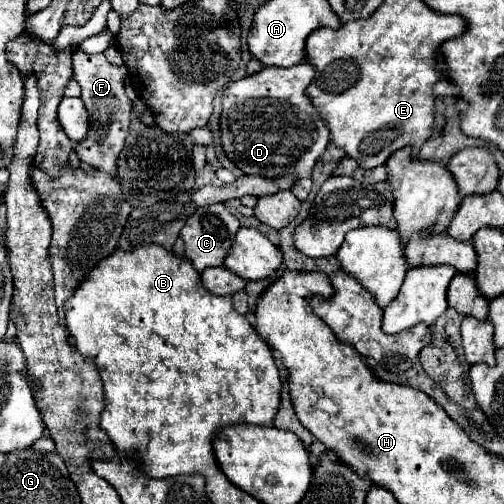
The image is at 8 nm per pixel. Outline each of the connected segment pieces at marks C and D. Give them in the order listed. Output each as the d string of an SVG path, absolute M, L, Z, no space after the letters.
M215 203L215 205L207 205L207 207L199 207L183 225L179 237L185 243L185 257L193 263L193 267L201 273L207 267L217 267L223 263L233 237L239 229L239 221L235 215L231 215L223 203Z
M299 63L289 69L263 67L261 71L233 81L223 97L221 111L221 145L225 155L245 175L259 175L265 179L291 177L295 183L291 191L303 201L311 191L313 165L323 155L329 143L329 131L319 119L315 107L305 97L315 69L309 63Z

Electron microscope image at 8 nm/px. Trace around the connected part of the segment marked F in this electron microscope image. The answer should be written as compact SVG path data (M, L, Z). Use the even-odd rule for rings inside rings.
M81 49L73 53L73 77L81 85L81 99L89 113L89 133L83 141L75 145L75 153L79 161L95 165L107 175L117 173L117 155L123 149L127 131L129 131L129 115L131 115L131 99L125 95L123 81L129 77L125 65L111 65L103 53L87 55Z

